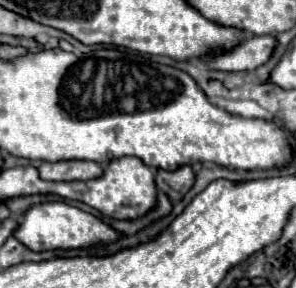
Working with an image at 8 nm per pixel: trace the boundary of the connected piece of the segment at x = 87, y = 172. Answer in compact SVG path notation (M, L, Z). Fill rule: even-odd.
M45 161L39 167L39 175L45 181L89 181L101 177L103 167L95 161Z

